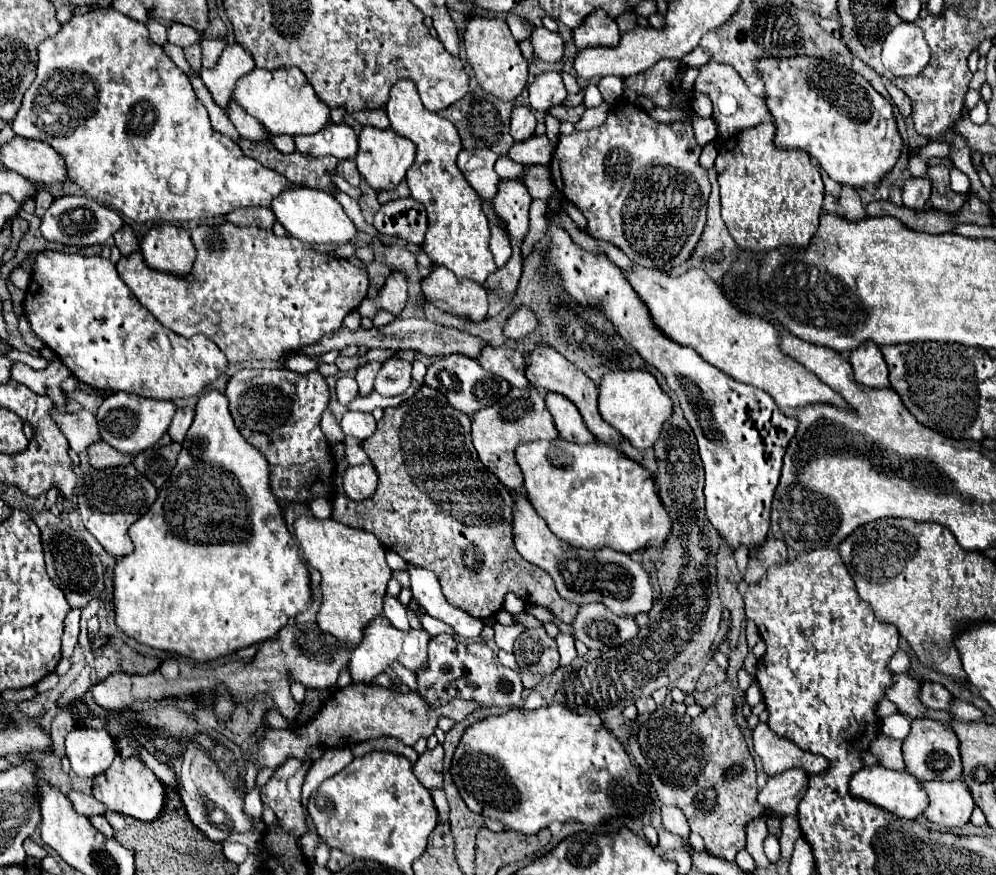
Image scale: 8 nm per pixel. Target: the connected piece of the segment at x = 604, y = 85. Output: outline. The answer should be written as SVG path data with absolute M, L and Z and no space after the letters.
M606 75L600 79L598 83L598 89L604 97L606 103L616 103L616 97L622 97L622 91L624 91L624 81L620 77L614 77L614 75Z

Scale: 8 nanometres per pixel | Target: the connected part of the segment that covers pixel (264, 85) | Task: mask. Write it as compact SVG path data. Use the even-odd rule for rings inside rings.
M296 67L276 71L252 69L238 79L232 91L232 101L236 101L248 115L256 117L272 135L310 135L330 123L330 107L318 101L310 83Z

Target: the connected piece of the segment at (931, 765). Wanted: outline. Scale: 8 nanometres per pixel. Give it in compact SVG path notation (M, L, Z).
M928 717L924 719L914 719L912 729L908 737L902 743L902 755L906 763L906 771L912 773L918 781L956 781L960 779L962 773L962 763L960 763L960 749L956 741L956 733L940 721L932 721Z

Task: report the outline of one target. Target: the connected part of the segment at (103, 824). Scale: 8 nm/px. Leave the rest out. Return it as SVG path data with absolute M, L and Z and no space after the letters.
M94 815L94 817L90 817L90 823L92 823L100 833L104 833L108 839L112 837L112 827L110 827L110 823L106 821L104 815Z

